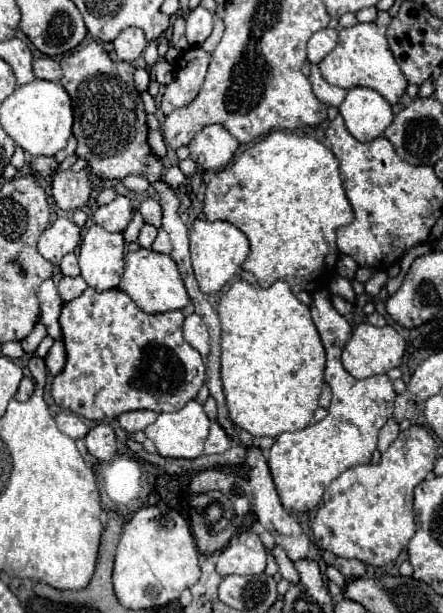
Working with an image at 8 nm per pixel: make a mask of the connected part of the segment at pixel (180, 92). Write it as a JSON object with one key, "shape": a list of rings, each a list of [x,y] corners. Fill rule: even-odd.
{"shape":[[[190,47],[180,55],[176,63],[176,79],[166,85],[162,97],[162,113],[172,113],[174,109],[188,105],[198,95],[208,63],[210,53],[206,53],[202,47]]]}

